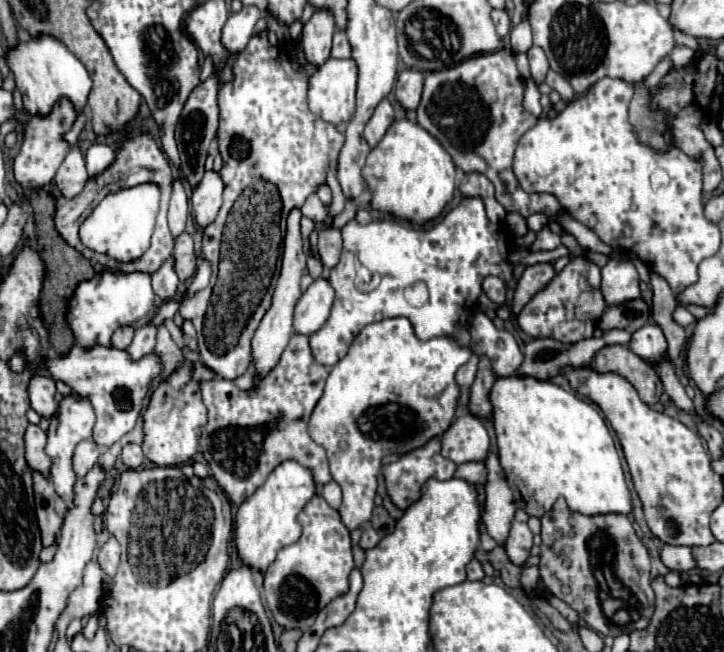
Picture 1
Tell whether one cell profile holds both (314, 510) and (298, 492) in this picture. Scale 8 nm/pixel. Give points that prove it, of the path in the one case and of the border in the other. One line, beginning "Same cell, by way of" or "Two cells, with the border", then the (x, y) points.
Two cells, with the border (264, 572), (276, 559), (277, 553), (281, 549), (299, 541), (302, 535), (302, 525), (297, 517), (303, 510), (303, 507), (319, 493)

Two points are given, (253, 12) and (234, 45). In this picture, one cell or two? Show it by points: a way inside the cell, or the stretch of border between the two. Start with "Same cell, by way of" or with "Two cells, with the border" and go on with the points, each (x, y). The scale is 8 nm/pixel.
Same cell, by way of (241, 29)

